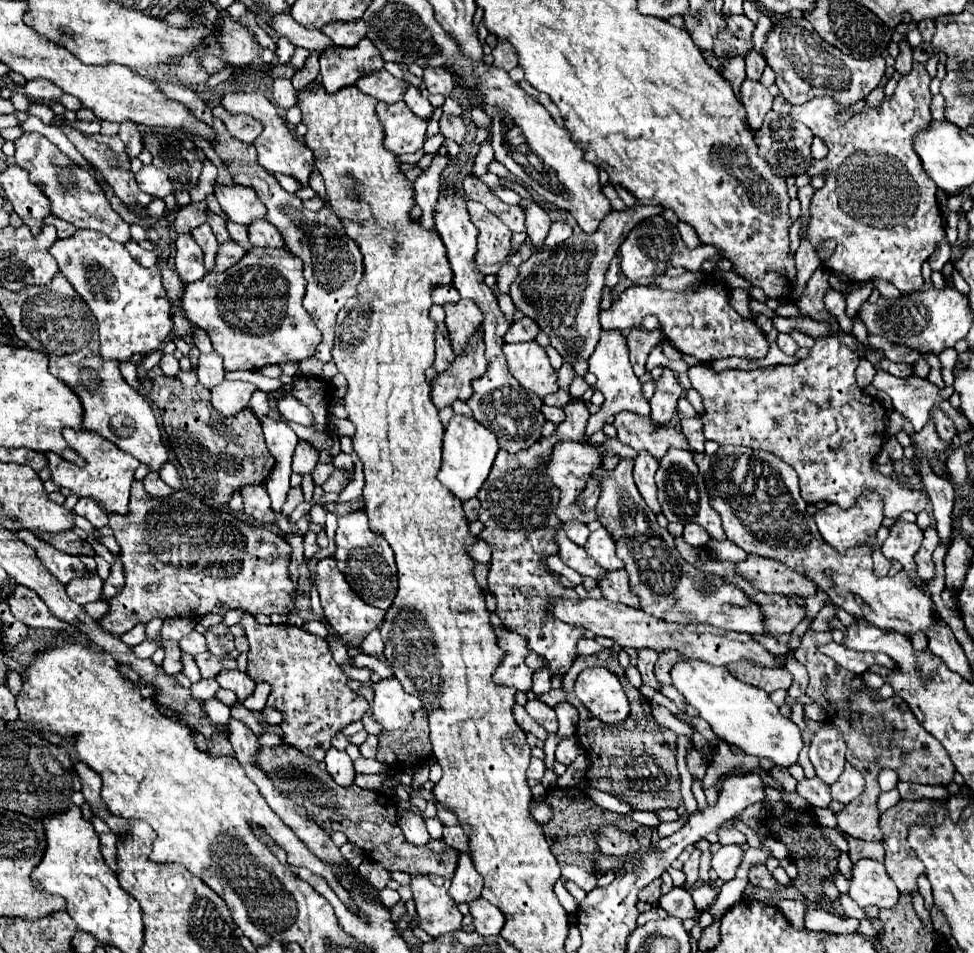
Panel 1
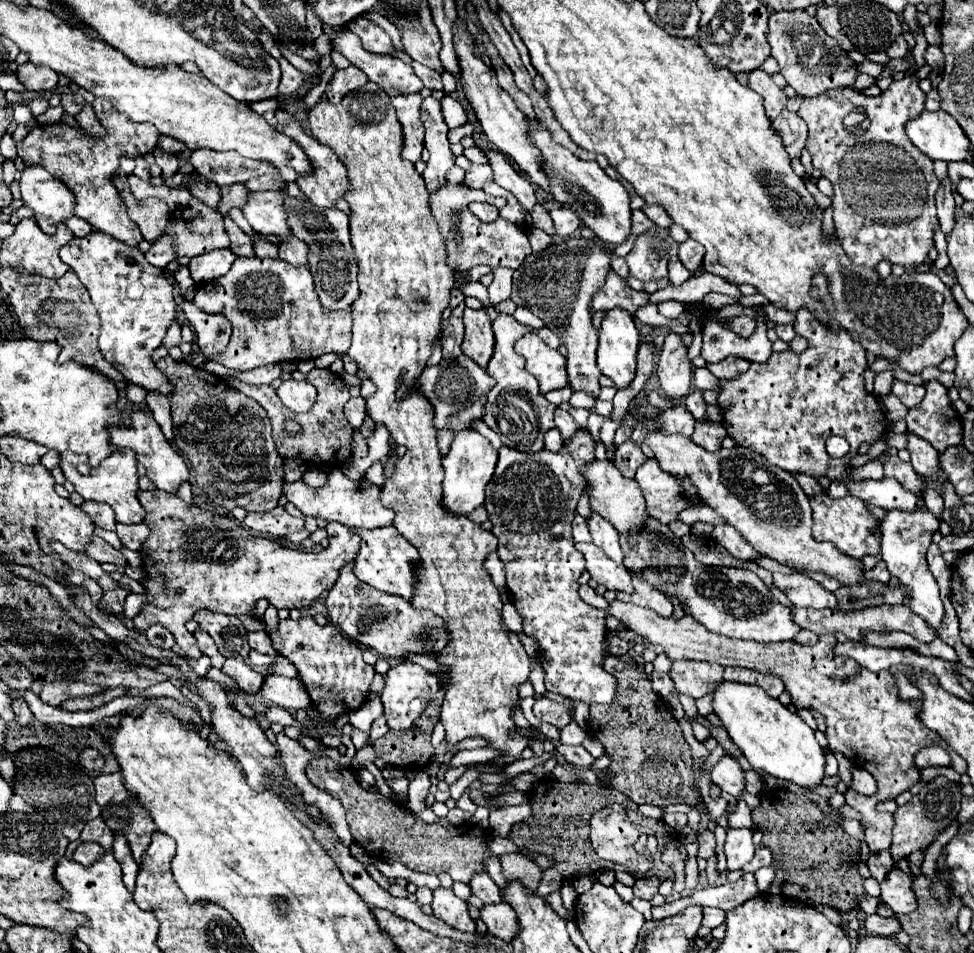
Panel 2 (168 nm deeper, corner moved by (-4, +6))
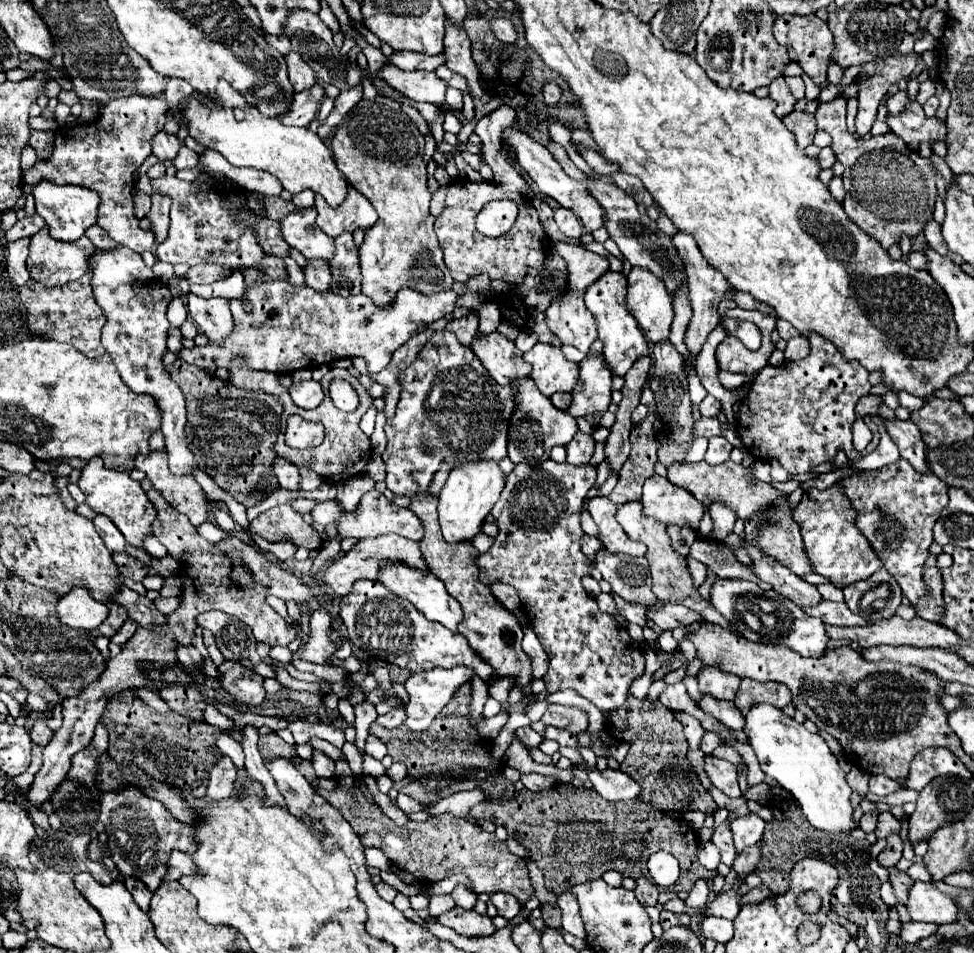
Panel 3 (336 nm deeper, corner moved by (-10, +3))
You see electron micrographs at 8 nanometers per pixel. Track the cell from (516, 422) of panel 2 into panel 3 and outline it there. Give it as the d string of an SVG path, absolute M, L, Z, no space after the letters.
M530 377L516 379L516 383L510 383L510 387L514 389L516 409L512 411L508 427L508 457L514 465L538 465L550 459L550 449L554 445L566 445L574 437L574 433L578 431L576 419L572 415L566 415L566 411L556 409L552 401L538 391L536 383Z

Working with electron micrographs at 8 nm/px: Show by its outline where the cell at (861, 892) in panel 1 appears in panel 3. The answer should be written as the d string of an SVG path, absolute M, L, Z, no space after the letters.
M914 881L910 887L906 909L912 921L926 921L936 925L956 921L958 913L956 903L948 895L940 893L932 883L922 881Z

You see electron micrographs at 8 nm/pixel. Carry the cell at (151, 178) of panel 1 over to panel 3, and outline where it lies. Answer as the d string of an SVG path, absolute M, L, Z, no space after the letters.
M158 133L152 141L152 153L160 159L160 161L174 161L176 155L178 155L178 139L174 135L168 135L168 133Z

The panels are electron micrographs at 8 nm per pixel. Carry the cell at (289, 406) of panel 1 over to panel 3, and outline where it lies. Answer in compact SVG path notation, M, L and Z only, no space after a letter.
M302 381L302 383L292 383L292 387L288 389L290 391L290 397L292 401L302 407L302 409L316 409L322 399L324 399L324 393L322 393L322 385L316 383L316 381Z

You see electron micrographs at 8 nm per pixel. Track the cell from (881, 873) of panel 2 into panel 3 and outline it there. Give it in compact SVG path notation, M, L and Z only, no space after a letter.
M890 871L890 885L894 889L894 895L900 903L906 903L906 897L908 897L908 889L914 881L908 877L908 873L904 871Z

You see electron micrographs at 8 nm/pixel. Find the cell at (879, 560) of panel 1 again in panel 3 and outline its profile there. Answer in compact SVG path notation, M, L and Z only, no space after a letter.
M880 569L872 577L852 583L844 589L846 605L866 621L886 619L894 615L900 599L902 589L886 569Z

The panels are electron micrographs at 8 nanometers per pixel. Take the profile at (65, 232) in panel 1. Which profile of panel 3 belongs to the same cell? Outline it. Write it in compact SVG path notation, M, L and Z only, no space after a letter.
M92 225L90 229L86 229L86 237L94 243L96 249L112 249L112 247L116 247L114 239L110 239L106 235L106 231L102 231L102 227L98 227L98 225Z

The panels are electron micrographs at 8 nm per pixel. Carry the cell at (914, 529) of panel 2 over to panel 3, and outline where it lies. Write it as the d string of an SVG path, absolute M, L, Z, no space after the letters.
M898 459L876 471L846 477L840 485L850 497L852 507L858 511L856 527L866 535L886 571L896 579L910 605L916 609L918 601L930 595L922 571L934 541L934 523L948 503L946 483L932 473L918 473L906 463L906 459Z

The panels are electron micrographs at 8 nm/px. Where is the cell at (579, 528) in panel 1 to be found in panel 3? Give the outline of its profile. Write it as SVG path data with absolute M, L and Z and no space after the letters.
M582 535L582 553L590 559L590 561L594 561L594 555L596 555L596 551L602 547L602 543L596 539L596 537L592 537L592 535Z

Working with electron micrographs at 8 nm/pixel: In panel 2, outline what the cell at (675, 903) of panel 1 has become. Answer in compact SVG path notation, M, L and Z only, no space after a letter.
M708 906L704 908L704 918L702 918L702 924L704 924L704 926L716 928L716 926L720 926L724 920L726 920L724 910L720 910L720 908L708 908Z

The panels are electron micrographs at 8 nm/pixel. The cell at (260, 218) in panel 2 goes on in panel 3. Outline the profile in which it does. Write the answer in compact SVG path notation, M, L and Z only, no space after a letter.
M302 207L280 219L284 241L298 249L306 259L328 261L334 255L334 241L316 225L316 209Z

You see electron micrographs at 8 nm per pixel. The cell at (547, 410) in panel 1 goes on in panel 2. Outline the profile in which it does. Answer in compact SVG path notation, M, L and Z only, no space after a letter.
M558 408L554 420L556 420L556 428L560 430L564 442L568 442L568 440L578 432L578 424L574 422L574 418L572 418L566 410L560 410L560 408Z

